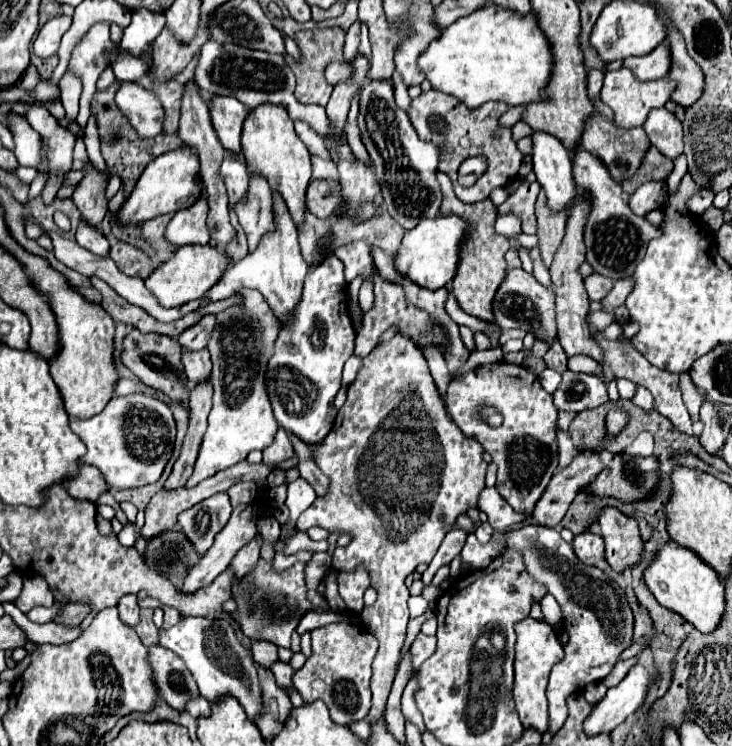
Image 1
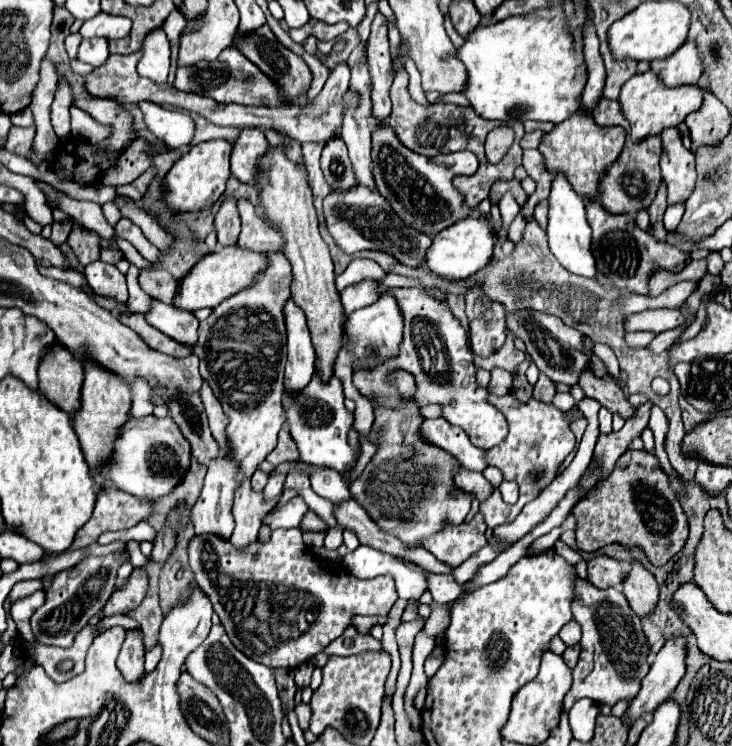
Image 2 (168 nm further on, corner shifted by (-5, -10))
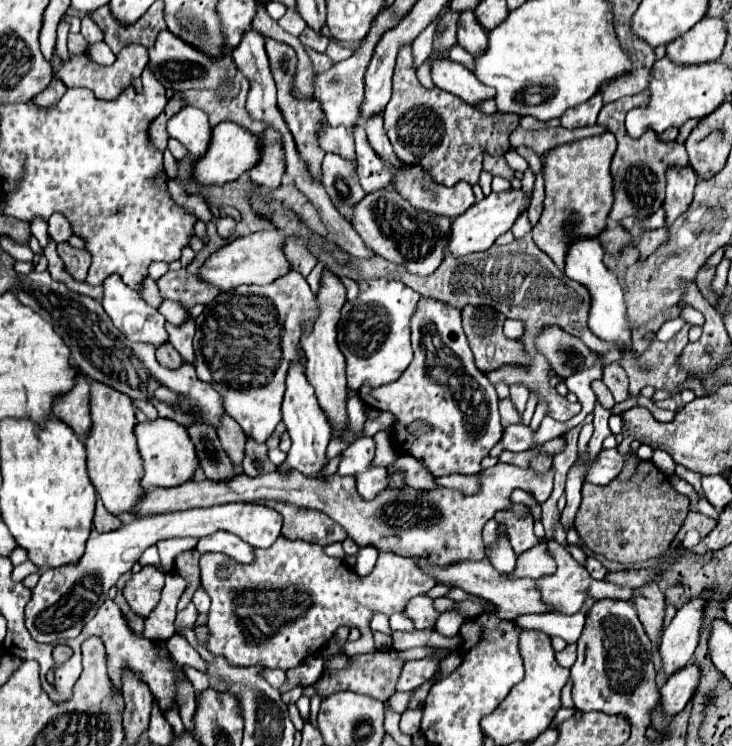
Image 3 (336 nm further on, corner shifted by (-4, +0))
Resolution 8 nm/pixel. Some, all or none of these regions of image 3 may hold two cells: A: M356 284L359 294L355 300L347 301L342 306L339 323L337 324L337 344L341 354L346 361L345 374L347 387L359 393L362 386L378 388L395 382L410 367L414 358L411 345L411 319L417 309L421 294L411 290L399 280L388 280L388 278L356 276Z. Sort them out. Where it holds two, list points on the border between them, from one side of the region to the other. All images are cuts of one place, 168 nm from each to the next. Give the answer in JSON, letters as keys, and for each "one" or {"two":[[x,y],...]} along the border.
{"A":"one"}

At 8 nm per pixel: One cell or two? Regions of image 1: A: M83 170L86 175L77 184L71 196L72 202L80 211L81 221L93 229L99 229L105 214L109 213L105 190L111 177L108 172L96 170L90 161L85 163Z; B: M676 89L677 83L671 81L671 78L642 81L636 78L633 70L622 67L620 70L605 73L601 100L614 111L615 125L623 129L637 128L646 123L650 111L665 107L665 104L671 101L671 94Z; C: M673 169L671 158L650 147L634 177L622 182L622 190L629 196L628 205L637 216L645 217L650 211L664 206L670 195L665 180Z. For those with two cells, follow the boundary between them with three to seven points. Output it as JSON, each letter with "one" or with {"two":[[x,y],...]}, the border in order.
{"A":"one","B":"one","C":{"two":[[664,181],[645,181],[629,197]]}}

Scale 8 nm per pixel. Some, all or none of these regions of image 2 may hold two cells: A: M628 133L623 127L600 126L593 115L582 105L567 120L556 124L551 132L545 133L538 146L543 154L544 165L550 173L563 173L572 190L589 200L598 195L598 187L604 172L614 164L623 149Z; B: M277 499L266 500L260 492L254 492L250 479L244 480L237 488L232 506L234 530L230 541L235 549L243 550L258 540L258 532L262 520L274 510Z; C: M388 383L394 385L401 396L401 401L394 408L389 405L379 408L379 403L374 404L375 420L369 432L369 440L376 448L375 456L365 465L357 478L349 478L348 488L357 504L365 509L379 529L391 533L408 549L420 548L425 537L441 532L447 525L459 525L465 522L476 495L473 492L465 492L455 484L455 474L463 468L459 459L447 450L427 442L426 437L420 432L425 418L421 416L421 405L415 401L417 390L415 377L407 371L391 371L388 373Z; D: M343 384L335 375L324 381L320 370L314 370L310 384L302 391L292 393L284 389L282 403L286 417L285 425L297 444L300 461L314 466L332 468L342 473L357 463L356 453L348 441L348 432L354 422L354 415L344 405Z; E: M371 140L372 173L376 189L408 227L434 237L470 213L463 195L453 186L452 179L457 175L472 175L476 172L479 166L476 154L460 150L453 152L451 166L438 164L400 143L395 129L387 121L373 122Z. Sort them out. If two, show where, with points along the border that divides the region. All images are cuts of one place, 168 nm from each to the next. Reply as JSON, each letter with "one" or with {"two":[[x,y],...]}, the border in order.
{"A":"one","B":"one","C":"one","D":"one","E":"one"}

